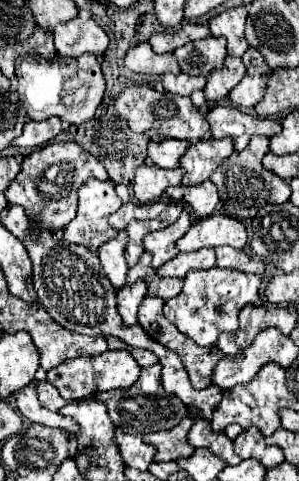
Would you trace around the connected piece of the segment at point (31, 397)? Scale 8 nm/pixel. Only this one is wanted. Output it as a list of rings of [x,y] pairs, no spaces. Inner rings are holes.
[[[34,382],[18,392],[16,406],[18,406],[20,414],[26,416],[30,422],[38,422],[38,424],[44,424],[44,426],[62,428],[62,430],[66,430],[70,434],[78,434],[78,424],[72,418],[56,414],[56,412],[50,412],[38,402],[38,392],[36,392]]]

